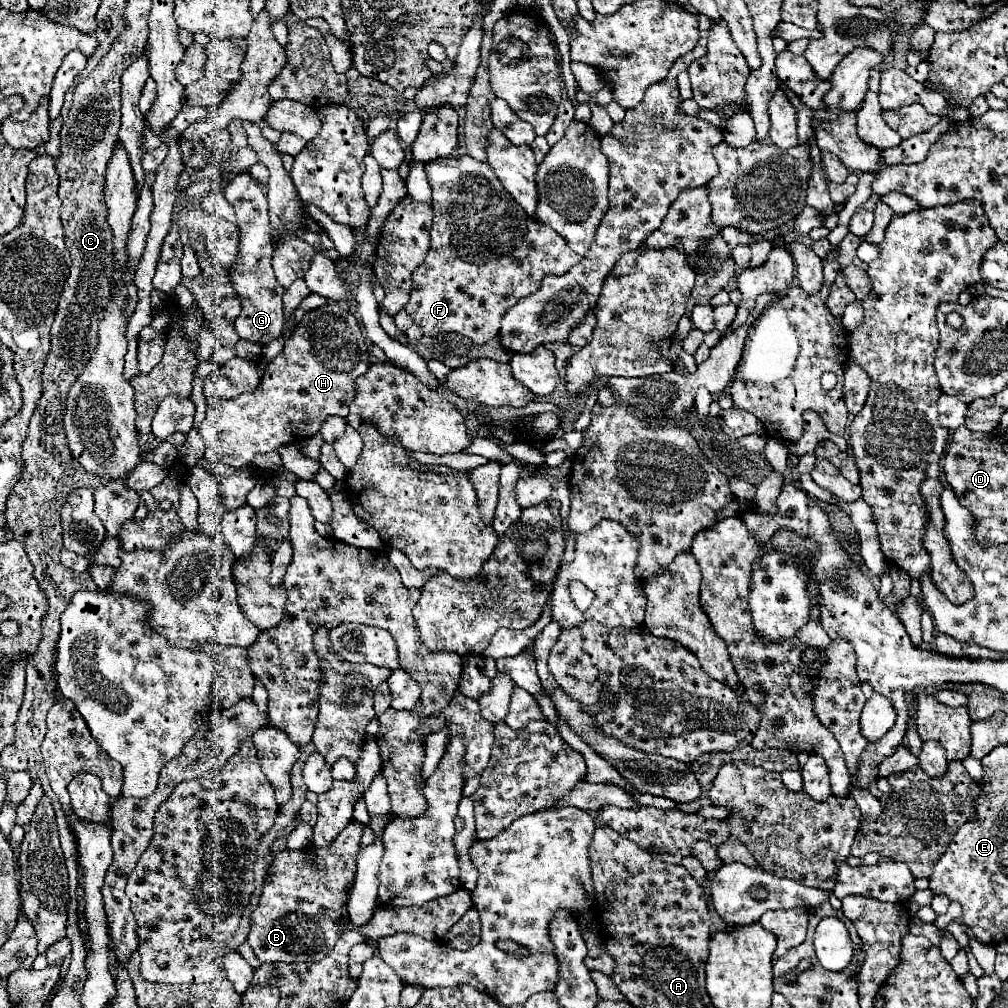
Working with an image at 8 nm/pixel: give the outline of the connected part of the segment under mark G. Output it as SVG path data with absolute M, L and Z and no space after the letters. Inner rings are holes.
M241 173L235 175L227 189L227 201L233 205L239 225L239 267L235 271L227 271L231 285L241 301L241 315L235 319L235 329L241 339L259 343L265 347L283 331L287 329L287 319L283 315L283 287L277 283L271 257L273 257L273 241L271 241L271 225L269 225L269 211L267 211L267 195L265 187L261 187L251 175Z

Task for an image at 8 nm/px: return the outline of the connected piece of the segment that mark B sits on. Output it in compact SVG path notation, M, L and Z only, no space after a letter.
M351 821L337 839L323 849L311 845L305 851L281 851L273 857L271 875L263 885L259 907L251 917L247 943L261 963L321 961L341 935L339 919L349 911L347 899L355 883L357 853L363 825Z

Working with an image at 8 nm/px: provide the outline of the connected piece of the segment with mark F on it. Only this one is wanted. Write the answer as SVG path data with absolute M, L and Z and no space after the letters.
M469 155L435 159L425 165L429 185L433 189L433 225L431 225L431 247L425 261L415 269L413 291L405 311L423 329L425 335L439 333L461 333L475 345L483 345L499 333L501 317L519 299L535 293L541 287L543 275L563 275L581 255L567 247L563 237L551 227L531 219L505 187L487 163L475 161Z

